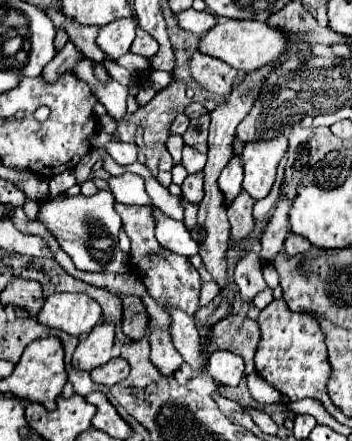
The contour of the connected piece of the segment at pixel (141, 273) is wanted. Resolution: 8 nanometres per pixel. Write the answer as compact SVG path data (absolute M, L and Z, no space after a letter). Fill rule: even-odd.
M116 204L114 208L122 218L128 238L132 240L130 268L134 268L136 276L146 286L148 296L152 298L152 294L162 294L160 302L164 308L180 308L186 314L194 316L196 310L200 308L200 288L202 288L200 274L186 256L174 254L172 250L166 250L160 246L154 234L154 228L156 228L154 210L150 206L126 206L126 204Z

